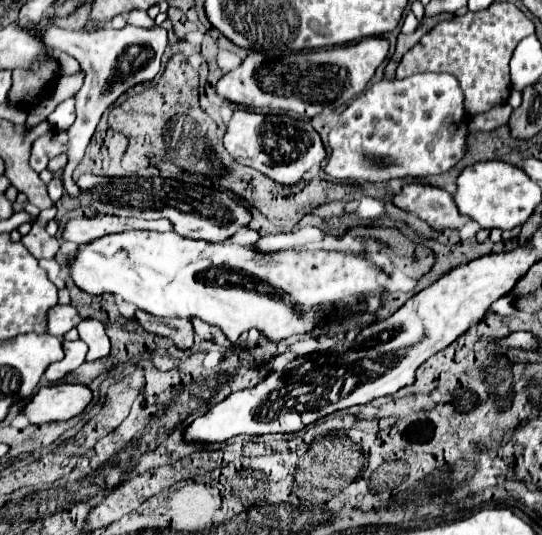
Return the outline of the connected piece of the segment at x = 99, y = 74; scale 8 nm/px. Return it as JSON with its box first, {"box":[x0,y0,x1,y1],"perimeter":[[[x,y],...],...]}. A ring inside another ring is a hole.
{"box":[17,22,167,194],"perimeter":[[[17,22],[21,26],[27,26],[27,30],[33,30],[37,38],[41,38],[41,44],[53,50],[65,50],[69,56],[77,58],[81,68],[85,70],[85,84],[83,88],[75,94],[77,100],[77,120],[73,126],[67,130],[69,136],[69,162],[63,168],[63,188],[69,194],[69,182],[73,182],[71,174],[73,168],[79,166],[79,162],[85,156],[87,144],[95,132],[95,126],[105,112],[107,106],[111,106],[125,90],[129,90],[135,84],[149,82],[157,76],[159,72],[159,60],[167,48],[167,30],[163,26],[153,26],[153,28],[139,28],[139,26],[123,26],[121,30],[115,28],[101,28],[95,32],[71,32],[55,26],[37,26],[33,22]]]}

